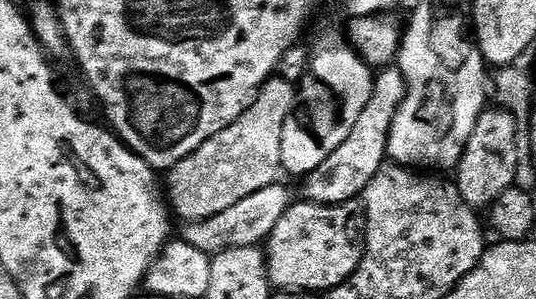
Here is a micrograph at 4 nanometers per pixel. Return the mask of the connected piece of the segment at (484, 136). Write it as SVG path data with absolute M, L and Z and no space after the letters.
M487 107L482 110L476 131L472 131L472 139L468 139L468 147L456 166L457 187L475 210L482 211L493 205L496 199L500 199L500 195L504 195L504 191L515 184L520 158L518 136L520 130L516 119L507 109Z

